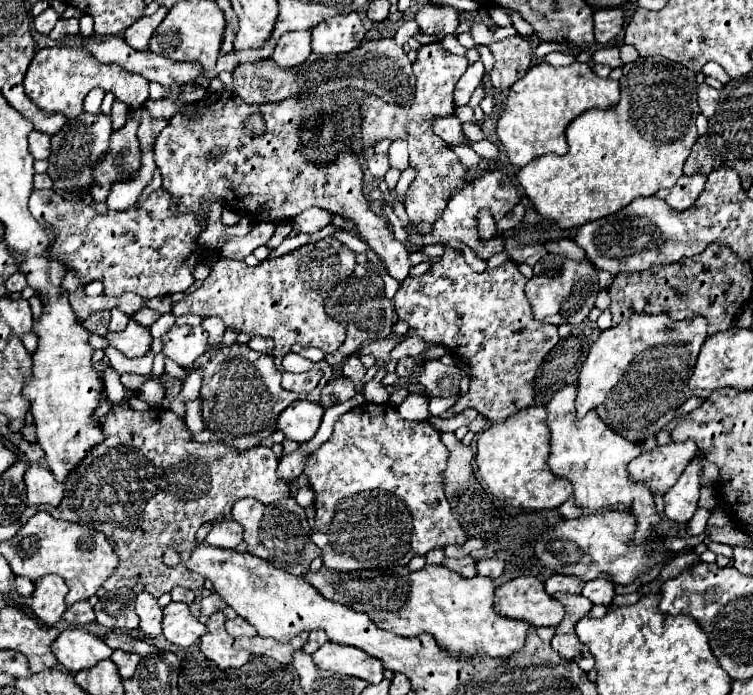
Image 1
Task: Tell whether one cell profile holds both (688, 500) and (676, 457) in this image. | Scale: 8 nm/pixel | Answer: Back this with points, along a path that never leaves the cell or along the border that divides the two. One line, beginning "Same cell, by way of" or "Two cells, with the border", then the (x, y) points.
Two cells, with the border (664, 495), (676, 484), (678, 478), (682, 476), (690, 462), (699, 456), (699, 453)

